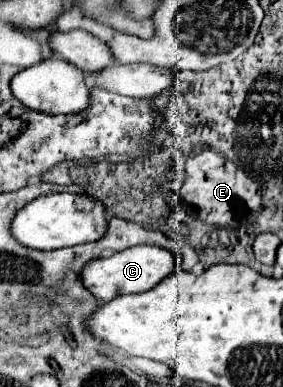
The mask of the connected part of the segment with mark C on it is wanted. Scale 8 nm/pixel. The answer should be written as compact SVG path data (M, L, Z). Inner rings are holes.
M139 245L139 247L129 247L125 251L119 251L111 257L101 257L101 259L91 259L85 263L81 269L81 283L85 289L95 295L95 299L101 301L111 301L115 295L125 295L125 293L143 293L151 287L155 287L161 279L165 279L169 273L177 269L177 259L171 255L171 251L155 245Z

